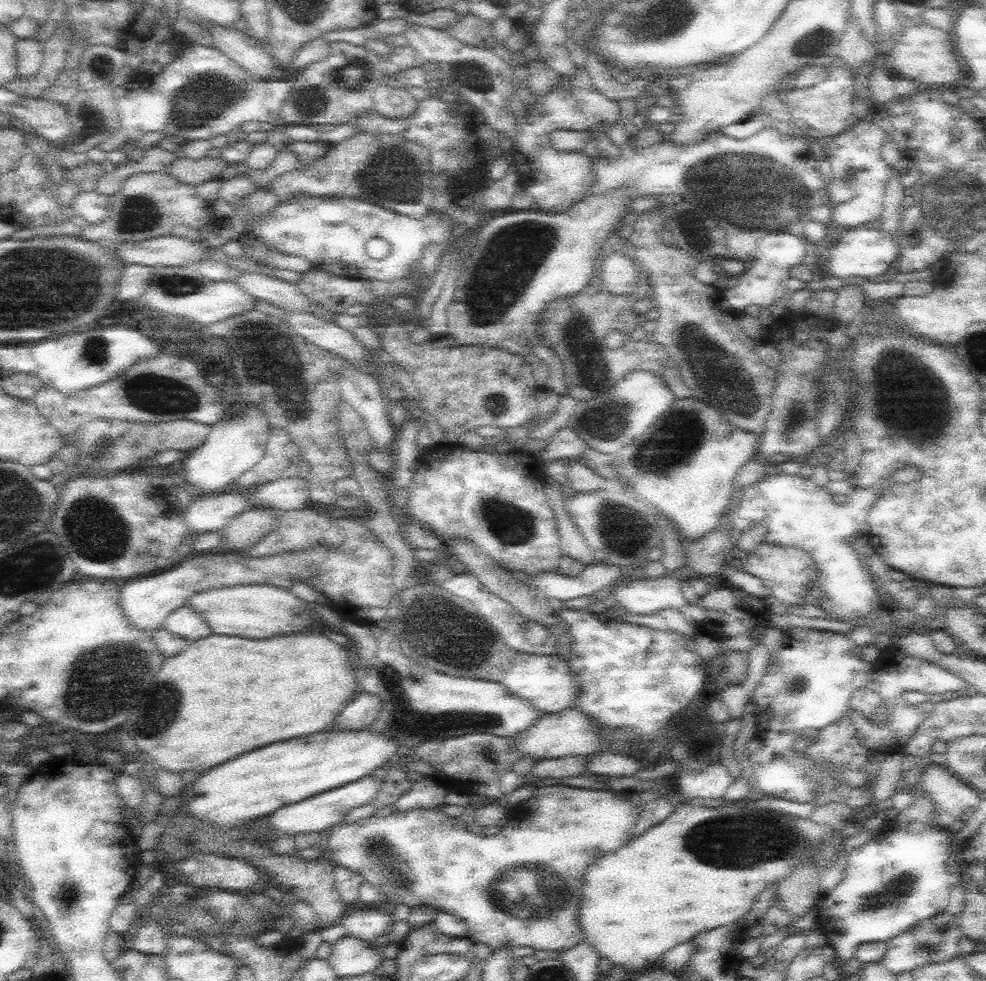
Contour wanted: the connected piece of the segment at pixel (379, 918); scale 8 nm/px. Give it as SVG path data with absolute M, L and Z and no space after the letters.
M356 905L346 913L342 924L348 935L357 936L366 942L375 942L378 936L394 928L392 914L386 911L368 909L368 906Z

